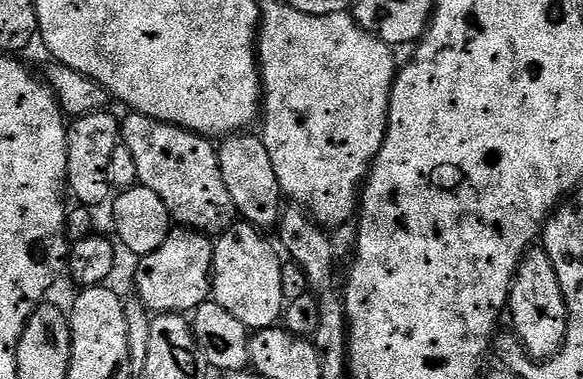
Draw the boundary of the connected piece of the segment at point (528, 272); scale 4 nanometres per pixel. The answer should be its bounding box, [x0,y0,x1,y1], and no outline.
[507,248,567,359]

